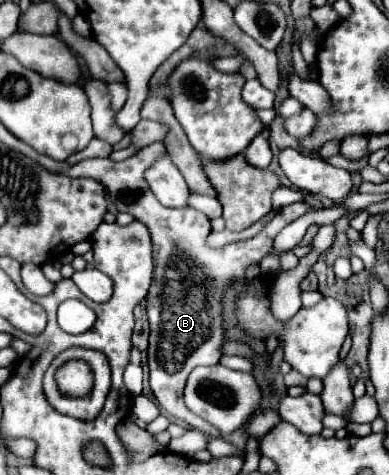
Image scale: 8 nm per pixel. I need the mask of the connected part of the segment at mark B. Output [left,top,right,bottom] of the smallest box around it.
[49,142,315,438]

